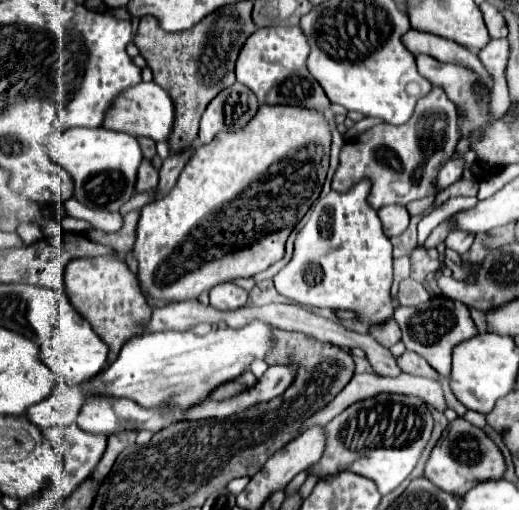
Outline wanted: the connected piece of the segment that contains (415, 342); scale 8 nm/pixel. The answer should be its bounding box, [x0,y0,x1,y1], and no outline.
[393,296,477,378]

